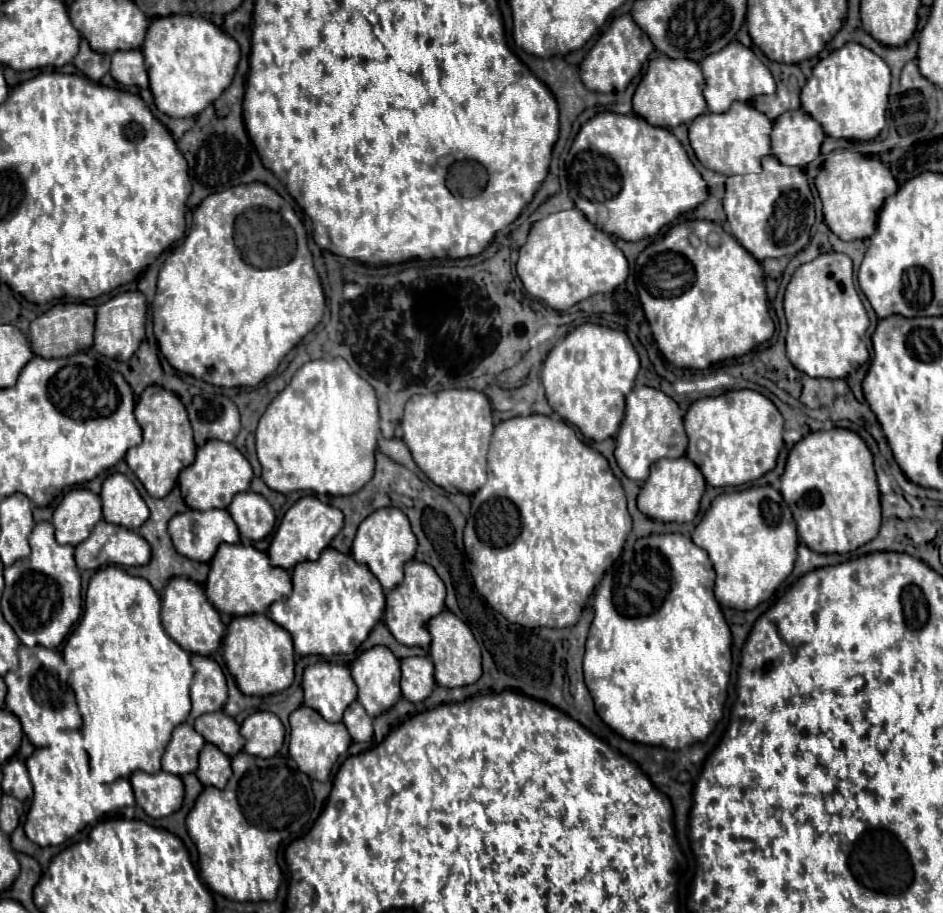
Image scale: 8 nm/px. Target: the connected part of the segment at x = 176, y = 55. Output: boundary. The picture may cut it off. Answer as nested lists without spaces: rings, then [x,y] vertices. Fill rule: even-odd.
[[[196,16],[154,18],[142,54],[154,104],[170,118],[192,118],[210,106],[230,84],[240,62],[238,42],[216,24]]]

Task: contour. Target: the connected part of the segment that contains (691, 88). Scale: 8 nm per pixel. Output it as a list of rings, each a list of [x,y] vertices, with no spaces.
[[[658,56],[650,60],[642,82],[634,92],[634,114],[642,116],[652,126],[676,128],[678,124],[688,124],[708,110],[704,100],[704,76],[696,62],[692,60],[670,60],[668,56]]]

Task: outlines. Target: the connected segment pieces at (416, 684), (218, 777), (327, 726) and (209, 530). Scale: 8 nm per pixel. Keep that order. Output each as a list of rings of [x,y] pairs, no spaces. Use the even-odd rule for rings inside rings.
[[[414,656],[414,658],[406,658],[402,660],[402,696],[414,704],[424,702],[436,682],[434,682],[434,666],[430,658],[422,658],[422,656]]]
[[[206,744],[200,752],[200,768],[196,776],[204,786],[216,786],[222,790],[228,778],[232,776],[230,758],[224,752],[220,752],[214,744]]]
[[[300,706],[292,716],[290,716],[290,758],[300,766],[300,770],[304,770],[304,774],[308,774],[314,780],[326,782],[330,776],[330,770],[334,766],[334,762],[338,760],[340,754],[344,754],[348,750],[348,746],[352,744],[352,738],[346,730],[346,726],[342,722],[326,722],[316,710],[308,708],[308,706]]]
[[[186,510],[172,518],[172,522],[168,524],[168,532],[172,536],[176,550],[196,562],[210,562],[212,554],[216,554],[216,546],[220,546],[220,542],[240,542],[238,528],[226,510],[206,510],[206,512]]]

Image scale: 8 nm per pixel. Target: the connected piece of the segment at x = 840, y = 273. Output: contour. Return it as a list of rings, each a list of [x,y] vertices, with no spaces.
[[[830,252],[802,264],[786,286],[784,310],[788,320],[786,350],[796,370],[812,378],[846,378],[868,362],[864,342],[868,314],[854,288],[852,260],[846,254]]]

